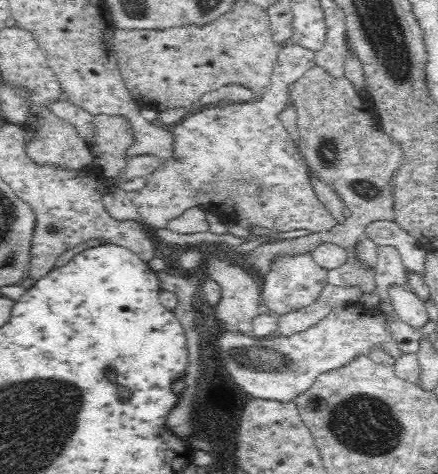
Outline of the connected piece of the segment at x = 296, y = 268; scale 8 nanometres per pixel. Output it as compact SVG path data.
M309 251L275 255L271 266L264 272L264 275L259 275L262 304L265 304L277 316L291 311L299 311L311 305L319 298L321 290L327 284L326 269L314 261Z

